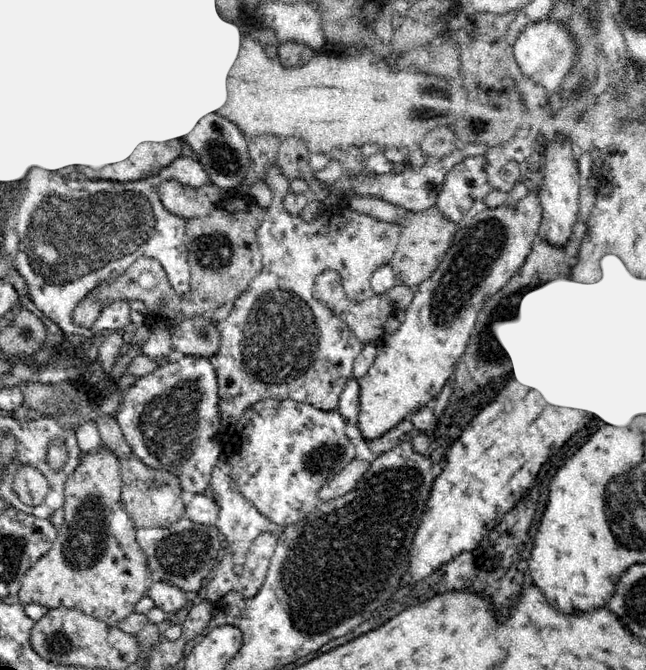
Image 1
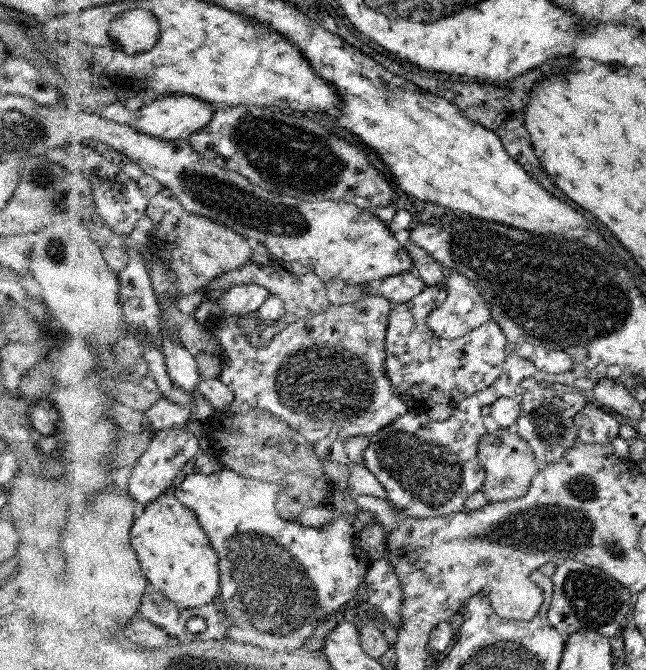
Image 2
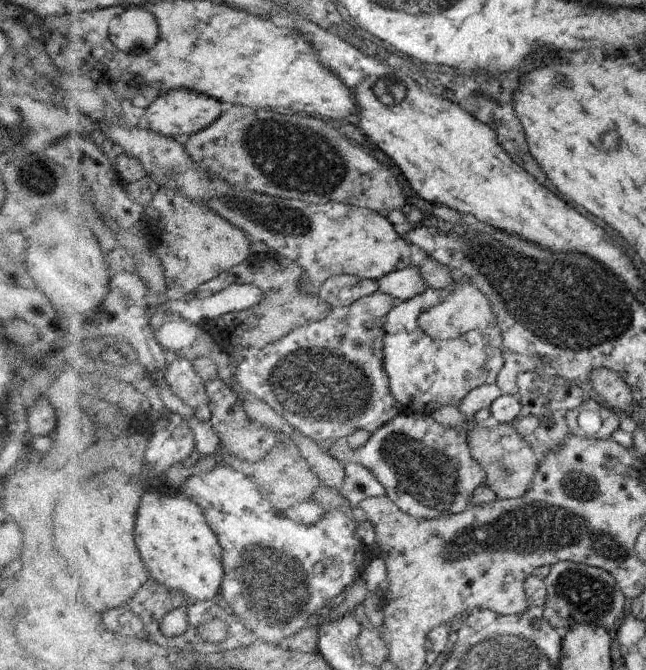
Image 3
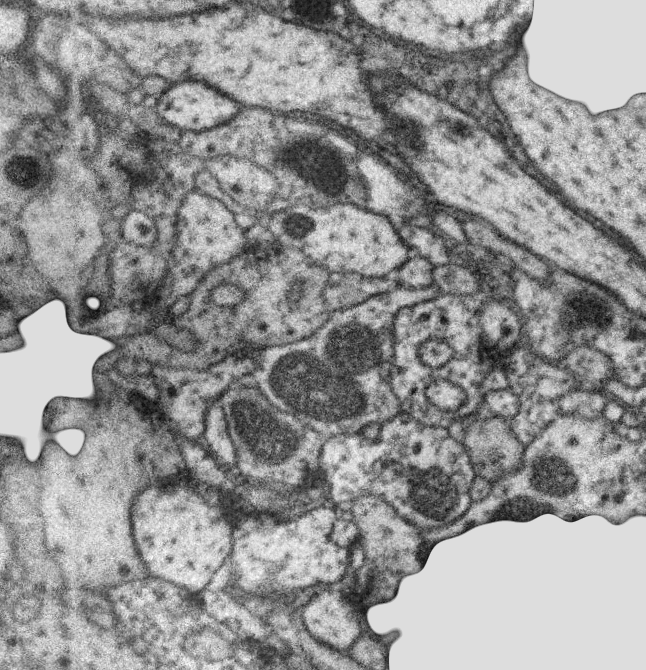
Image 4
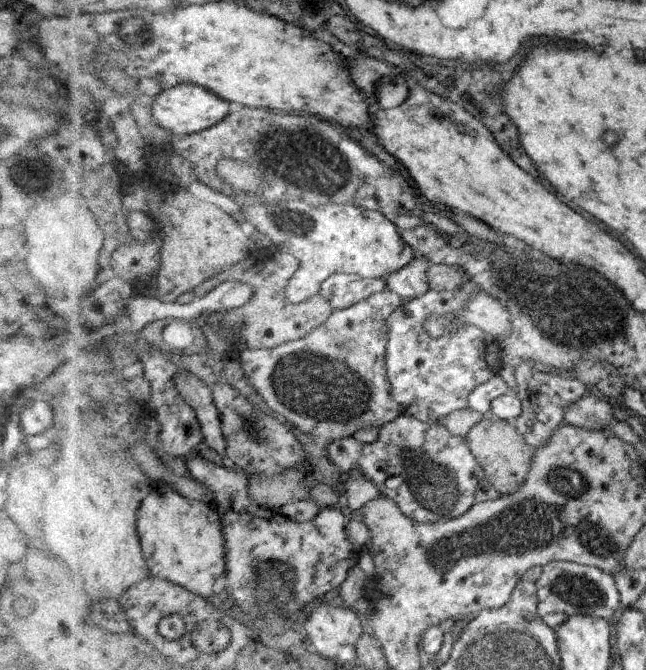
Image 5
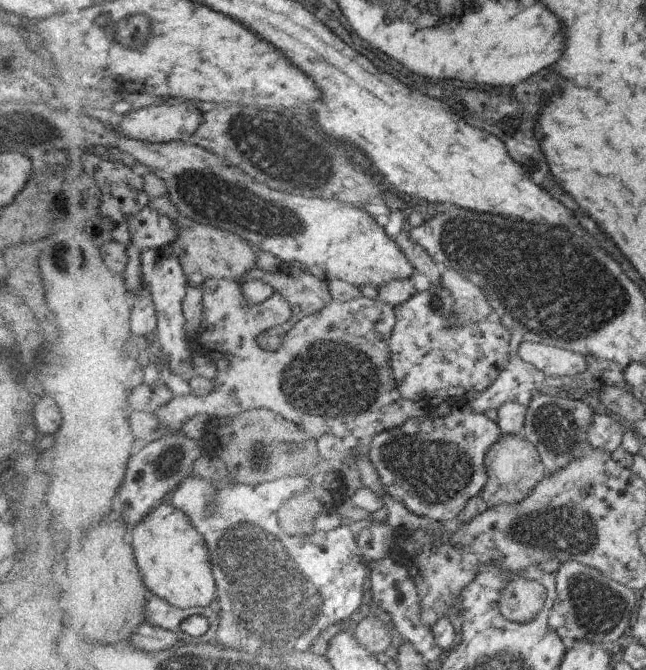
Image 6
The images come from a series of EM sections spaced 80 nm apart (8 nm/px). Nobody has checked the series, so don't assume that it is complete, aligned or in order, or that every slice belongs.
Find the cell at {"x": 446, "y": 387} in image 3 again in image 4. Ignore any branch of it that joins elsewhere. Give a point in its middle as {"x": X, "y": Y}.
{"x": 454, "y": 319}

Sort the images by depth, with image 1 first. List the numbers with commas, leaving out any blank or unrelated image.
1, 6, 2, 3, 5, 4

